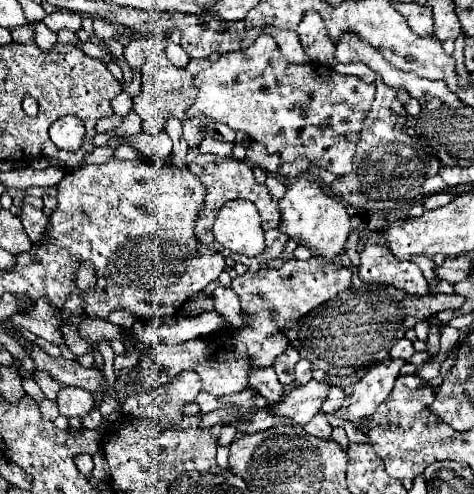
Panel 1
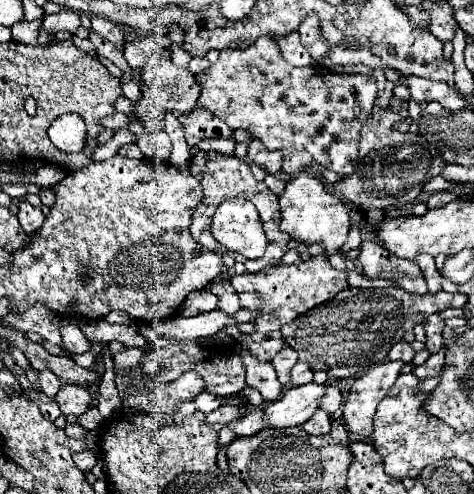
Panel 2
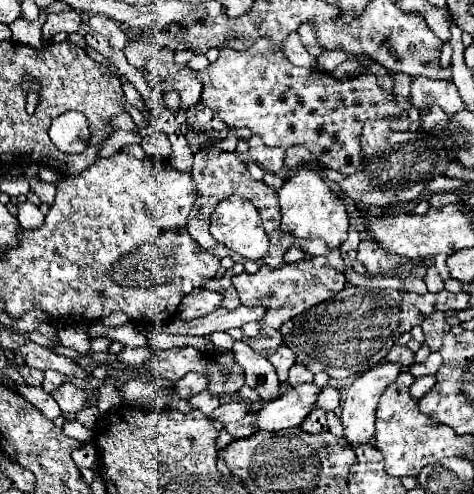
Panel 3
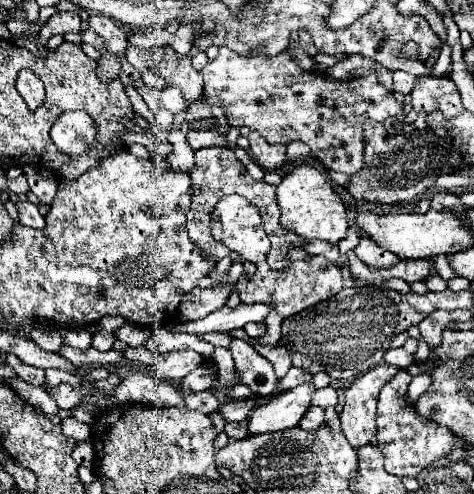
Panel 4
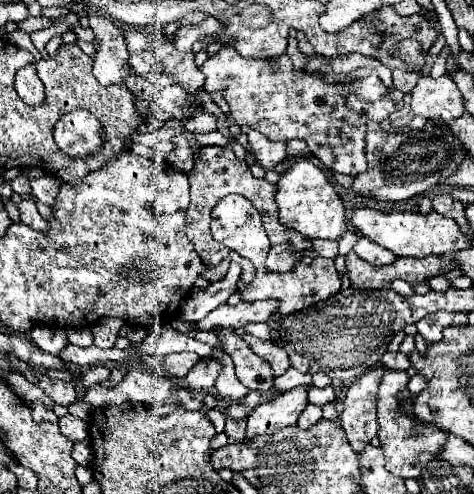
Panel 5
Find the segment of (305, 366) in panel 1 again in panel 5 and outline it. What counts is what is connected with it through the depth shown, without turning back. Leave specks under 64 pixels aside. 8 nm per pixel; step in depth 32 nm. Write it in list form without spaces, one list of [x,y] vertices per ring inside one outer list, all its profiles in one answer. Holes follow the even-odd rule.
[[[288,368],[288,372],[280,378],[276,378],[274,382],[274,388],[278,392],[286,392],[286,390],[292,390],[296,386],[302,386],[302,384],[312,384],[312,376],[310,374],[302,374],[300,370],[296,368]]]

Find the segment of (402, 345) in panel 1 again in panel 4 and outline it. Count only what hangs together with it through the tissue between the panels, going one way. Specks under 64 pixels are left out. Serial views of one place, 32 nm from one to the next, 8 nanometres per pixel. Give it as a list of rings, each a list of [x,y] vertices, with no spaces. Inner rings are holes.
[[[392,348],[392,350],[386,352],[384,362],[388,362],[388,364],[396,364],[396,366],[400,366],[402,370],[406,370],[406,368],[414,362],[414,354],[406,352],[404,348]]]

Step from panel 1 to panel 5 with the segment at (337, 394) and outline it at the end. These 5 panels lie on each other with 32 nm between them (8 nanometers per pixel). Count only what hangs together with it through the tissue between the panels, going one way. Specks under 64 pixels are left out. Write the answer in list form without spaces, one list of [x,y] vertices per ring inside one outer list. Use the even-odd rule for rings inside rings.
[[[312,386],[312,390],[308,392],[308,396],[310,396],[310,404],[318,404],[318,406],[324,406],[328,402],[336,402],[336,394],[334,394],[332,386],[328,386],[328,388],[316,388],[316,386]]]

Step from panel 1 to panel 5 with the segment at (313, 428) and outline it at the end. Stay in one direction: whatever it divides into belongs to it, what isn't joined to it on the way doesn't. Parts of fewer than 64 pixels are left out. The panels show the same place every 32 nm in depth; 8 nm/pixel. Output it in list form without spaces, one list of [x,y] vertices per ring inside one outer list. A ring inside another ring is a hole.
[[[308,406],[302,414],[300,414],[300,420],[298,420],[298,426],[304,428],[304,430],[310,430],[314,424],[318,424],[322,420],[322,408],[320,406]]]

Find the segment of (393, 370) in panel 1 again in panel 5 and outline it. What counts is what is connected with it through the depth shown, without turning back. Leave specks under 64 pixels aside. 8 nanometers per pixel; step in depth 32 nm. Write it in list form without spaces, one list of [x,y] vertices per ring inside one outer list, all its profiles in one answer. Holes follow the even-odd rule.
[[[376,368],[360,376],[346,392],[344,398],[344,412],[340,416],[340,426],[346,432],[348,442],[352,444],[354,452],[360,452],[378,432],[376,420],[376,398],[378,386],[382,376],[390,368]]]

